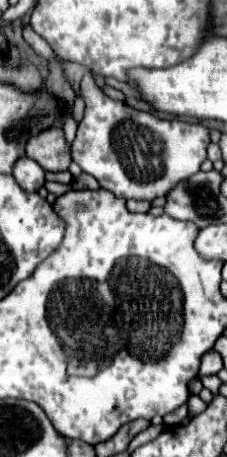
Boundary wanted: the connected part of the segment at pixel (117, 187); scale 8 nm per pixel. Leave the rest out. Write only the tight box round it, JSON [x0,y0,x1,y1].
[72,73,210,201]

